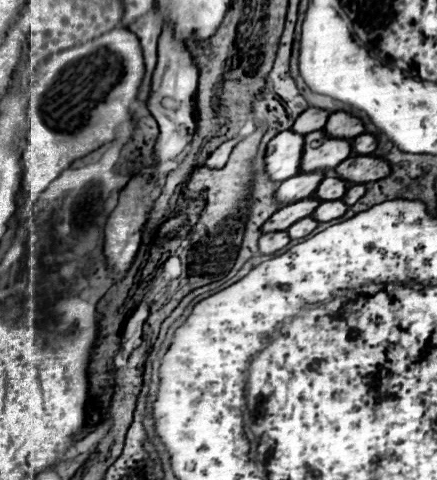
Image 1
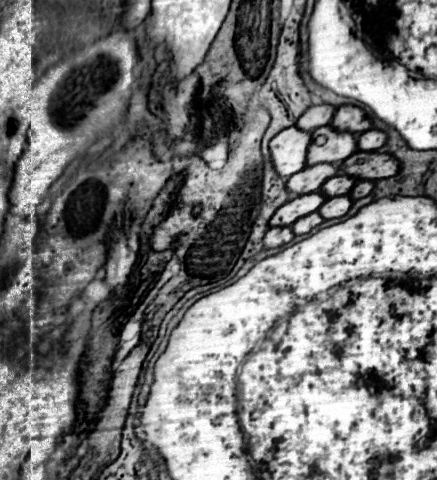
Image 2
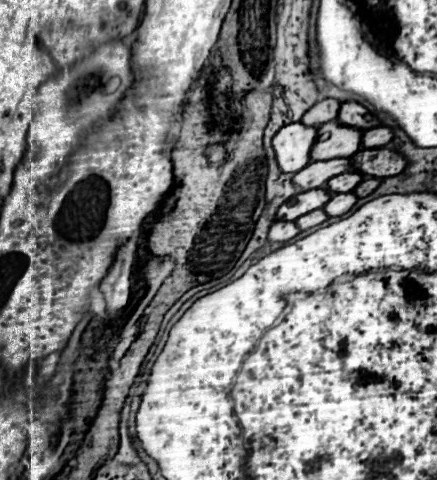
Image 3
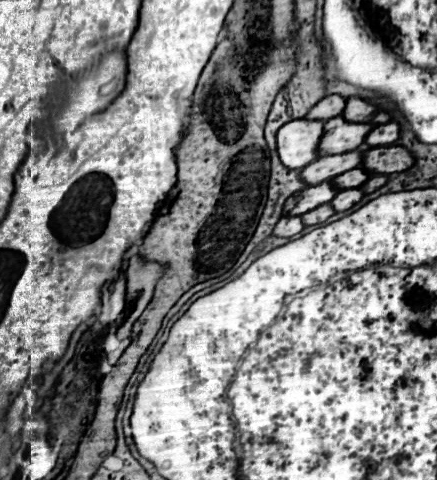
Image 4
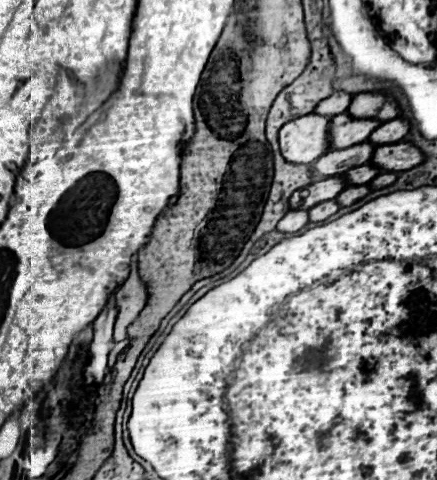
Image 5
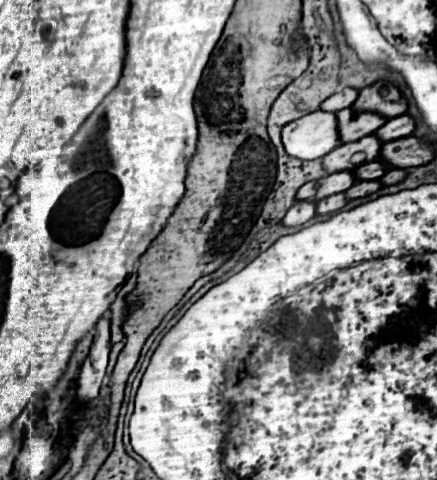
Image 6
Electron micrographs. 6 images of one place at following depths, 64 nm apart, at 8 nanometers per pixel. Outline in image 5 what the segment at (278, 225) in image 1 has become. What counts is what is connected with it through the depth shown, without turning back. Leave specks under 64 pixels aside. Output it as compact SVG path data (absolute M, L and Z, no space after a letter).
M340 176L314 182L292 194L290 208L314 208L324 200L334 200L344 188L346 188L346 182Z

